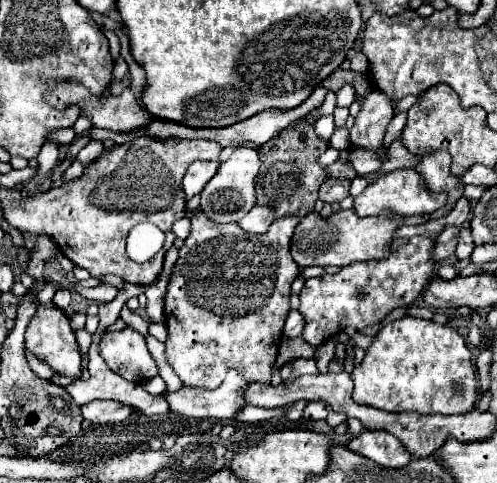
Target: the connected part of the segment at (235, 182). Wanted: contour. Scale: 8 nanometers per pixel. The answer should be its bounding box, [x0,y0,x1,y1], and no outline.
[200,147,260,223]

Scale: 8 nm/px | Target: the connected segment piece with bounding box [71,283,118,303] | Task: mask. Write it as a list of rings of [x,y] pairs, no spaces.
[[[76,283],[76,286],[74,285],[71,291],[79,293],[82,297],[90,299],[90,301],[102,301],[102,303],[112,301],[118,295],[118,289],[112,287],[112,285],[98,285],[98,287],[94,288],[84,288]]]

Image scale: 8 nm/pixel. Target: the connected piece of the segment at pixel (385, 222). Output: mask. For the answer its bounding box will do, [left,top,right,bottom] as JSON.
[292,209,404,269]

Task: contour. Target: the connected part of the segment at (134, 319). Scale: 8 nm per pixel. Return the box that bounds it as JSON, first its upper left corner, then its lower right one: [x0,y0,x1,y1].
[120,306,149,337]

